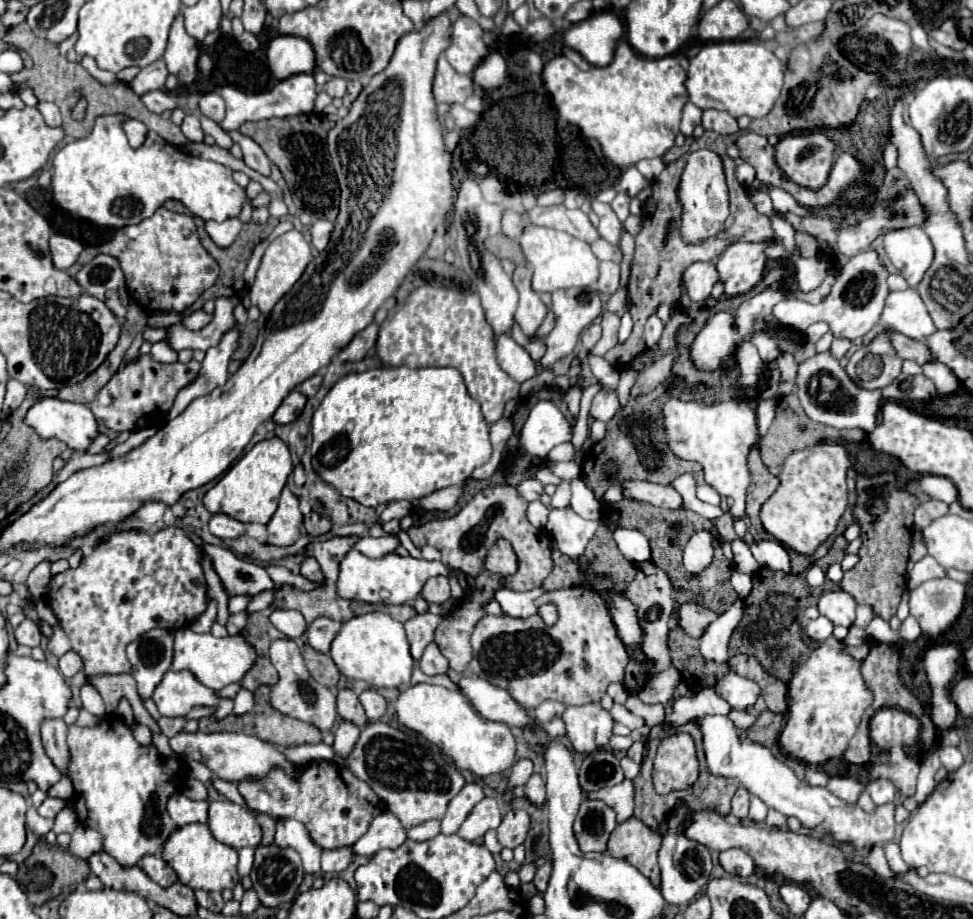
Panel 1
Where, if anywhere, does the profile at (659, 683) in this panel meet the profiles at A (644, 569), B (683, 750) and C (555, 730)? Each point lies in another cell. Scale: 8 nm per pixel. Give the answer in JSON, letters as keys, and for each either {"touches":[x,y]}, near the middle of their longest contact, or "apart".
{"A":{"touches":[652,676]},"B":"apart","C":"apart"}

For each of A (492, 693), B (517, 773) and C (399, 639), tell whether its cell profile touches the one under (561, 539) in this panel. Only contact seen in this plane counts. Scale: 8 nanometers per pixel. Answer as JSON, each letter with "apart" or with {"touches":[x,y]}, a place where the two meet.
{"A":"apart","B":"apart","C":"apart"}

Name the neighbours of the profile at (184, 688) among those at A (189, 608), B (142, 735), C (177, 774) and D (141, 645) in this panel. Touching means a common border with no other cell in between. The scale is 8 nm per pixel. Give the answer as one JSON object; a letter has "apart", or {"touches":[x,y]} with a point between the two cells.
{"A":"apart","B":"apart","C":"apart","D":{"touches":[159,681]}}

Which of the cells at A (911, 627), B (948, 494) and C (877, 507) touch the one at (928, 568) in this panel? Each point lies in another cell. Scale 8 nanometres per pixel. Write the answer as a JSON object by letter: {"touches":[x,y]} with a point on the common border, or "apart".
{"A":"apart","B":"apart","C":{"touches":[906,581]}}

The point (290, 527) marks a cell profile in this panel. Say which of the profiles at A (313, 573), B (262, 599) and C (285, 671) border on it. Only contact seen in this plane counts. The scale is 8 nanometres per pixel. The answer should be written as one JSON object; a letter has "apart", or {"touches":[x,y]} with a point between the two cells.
{"A":"apart","B":"apart","C":"apart"}

